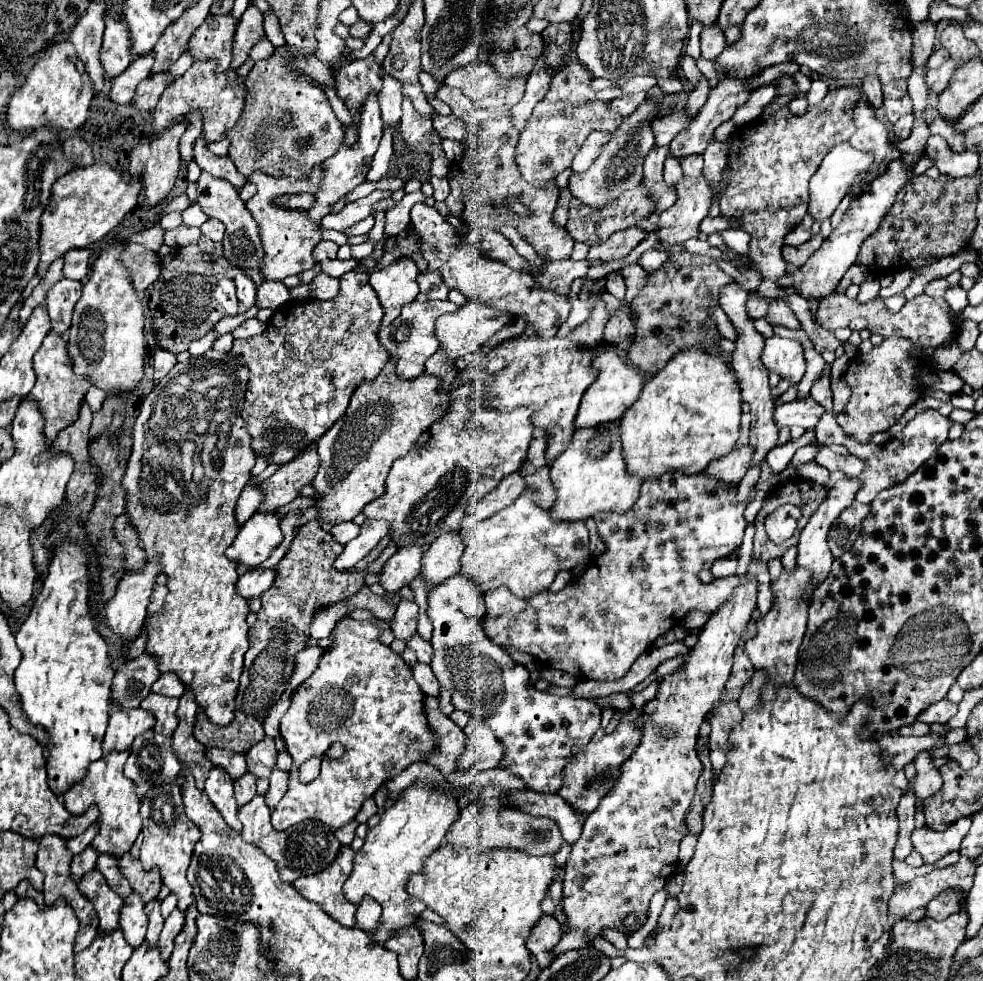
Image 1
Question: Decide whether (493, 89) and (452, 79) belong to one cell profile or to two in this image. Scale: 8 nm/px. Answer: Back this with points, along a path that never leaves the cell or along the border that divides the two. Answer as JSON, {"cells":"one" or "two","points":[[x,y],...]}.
{"cells":"one","points":[[473,82]]}

